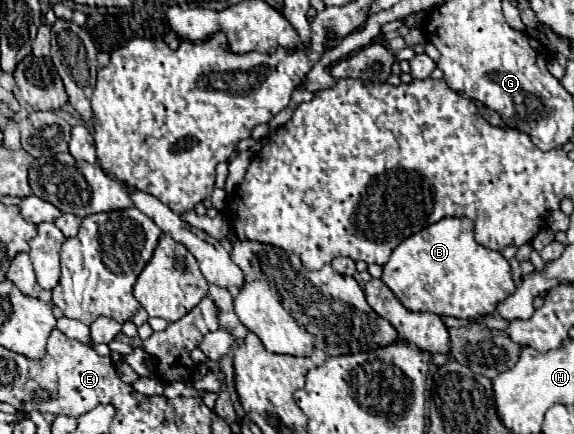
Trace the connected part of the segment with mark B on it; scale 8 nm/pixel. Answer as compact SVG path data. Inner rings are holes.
M468 217L440 219L438 223L428 225L422 231L404 239L392 251L388 263L384 265L382 281L394 291L394 295L404 303L406 309L430 311L440 317L452 315L458 319L474 319L478 315L492 315L496 311L496 305L516 291L508 261L500 255L500 251L486 249L474 241L474 225L472 221L468 221Z

